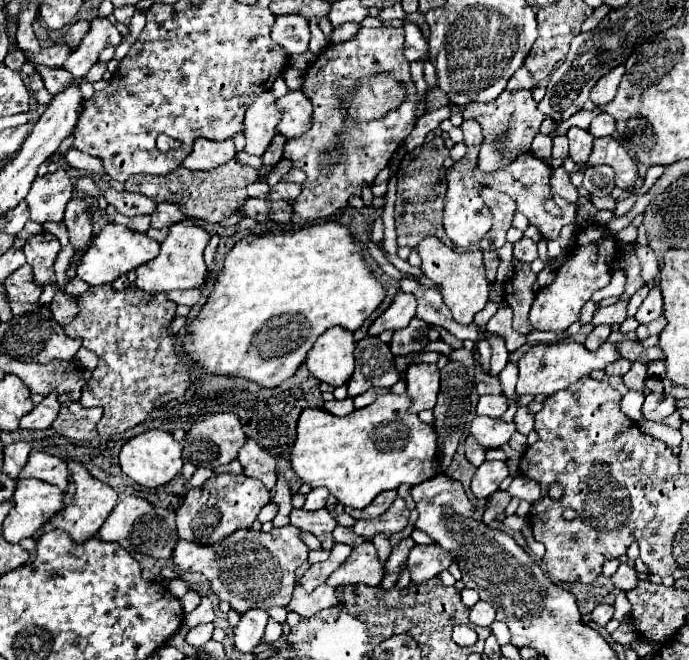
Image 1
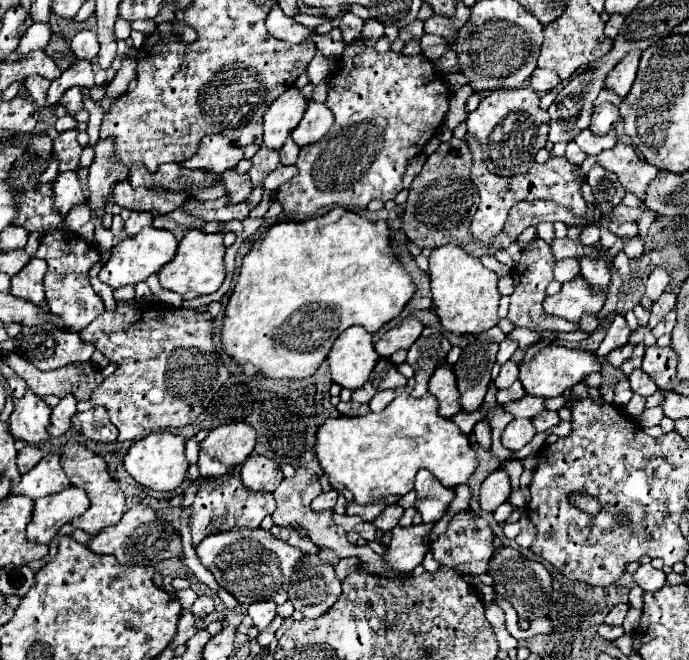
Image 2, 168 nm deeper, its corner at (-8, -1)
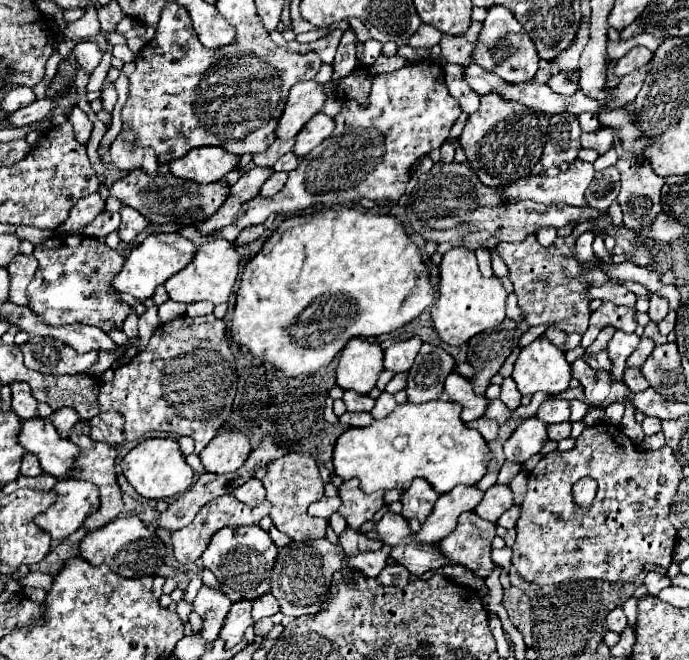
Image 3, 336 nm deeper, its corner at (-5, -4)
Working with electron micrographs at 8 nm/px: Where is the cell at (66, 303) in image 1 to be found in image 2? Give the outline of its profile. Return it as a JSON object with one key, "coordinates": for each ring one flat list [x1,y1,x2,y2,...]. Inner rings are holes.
{"coordinates":[[58,230,42,240,36,256,48,262,48,270,44,274,46,304,56,316,60,316,64,322,68,322,68,326,72,326,72,330,80,332,90,322,94,322,100,314,104,314,104,302,92,290,90,280,88,280,90,268,100,260,100,254,94,248,94,244,84,242,82,238,78,238,70,232]]}

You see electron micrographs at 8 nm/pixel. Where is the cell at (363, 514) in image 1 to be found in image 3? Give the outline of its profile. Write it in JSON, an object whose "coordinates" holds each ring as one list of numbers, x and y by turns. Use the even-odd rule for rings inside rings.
{"coordinates":[[357,479,343,483,339,487,339,497,341,497,339,513,345,517,351,529,359,529,363,521,373,519,373,515,385,505,383,491,367,495,361,491,361,485]]}

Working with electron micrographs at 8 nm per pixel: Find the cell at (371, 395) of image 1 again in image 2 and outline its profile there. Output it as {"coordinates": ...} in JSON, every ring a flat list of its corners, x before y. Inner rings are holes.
{"coordinates":[[408,386,398,388,398,390,380,390,380,392,376,392,376,396,372,398,370,410,372,410,372,412,382,412,396,396,400,396,402,392,410,392,410,390,412,390,412,388,408,388]]}

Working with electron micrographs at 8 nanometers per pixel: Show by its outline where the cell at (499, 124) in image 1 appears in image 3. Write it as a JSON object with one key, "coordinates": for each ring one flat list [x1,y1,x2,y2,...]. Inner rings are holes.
{"coordinates":[[487,93,481,97,479,111,469,115,459,143,465,149,467,163,479,175,481,183,499,187,527,177,533,171,545,147,547,125,543,113,525,109,525,105,517,105,517,101,505,101,503,97,497,97,497,93]]}

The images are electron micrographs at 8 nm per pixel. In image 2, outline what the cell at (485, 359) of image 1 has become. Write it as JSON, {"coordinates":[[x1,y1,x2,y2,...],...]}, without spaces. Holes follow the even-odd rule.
{"coordinates":[[504,338,504,342,500,344,500,354,498,354,498,358,496,358,496,360,498,360,498,364,508,362,516,348,518,348,518,342,514,342,514,340,510,340,510,338]]}

